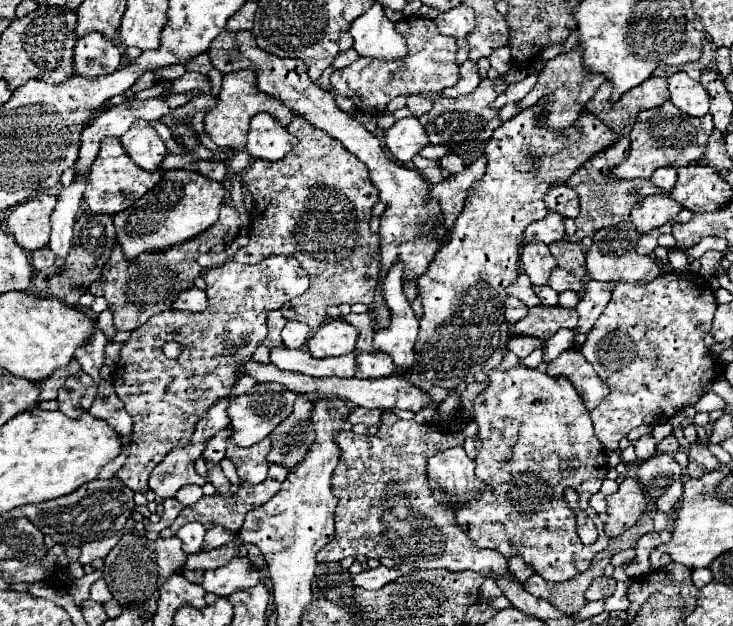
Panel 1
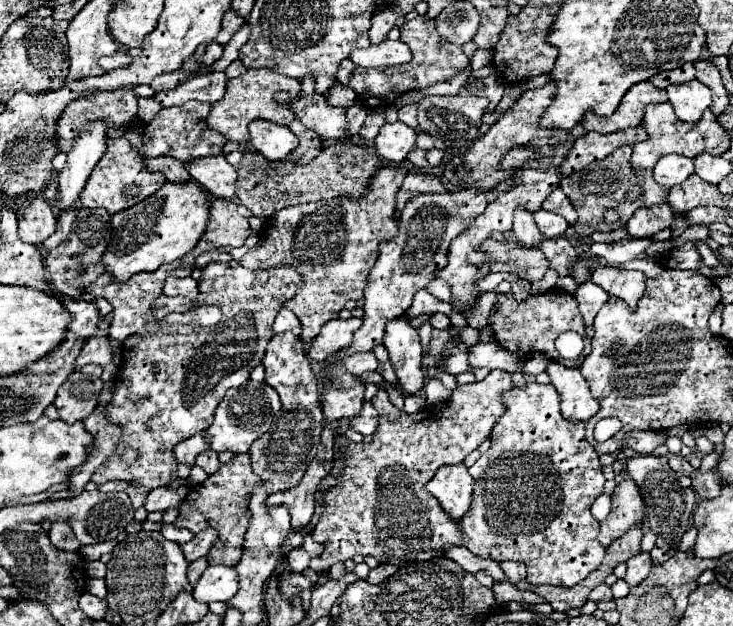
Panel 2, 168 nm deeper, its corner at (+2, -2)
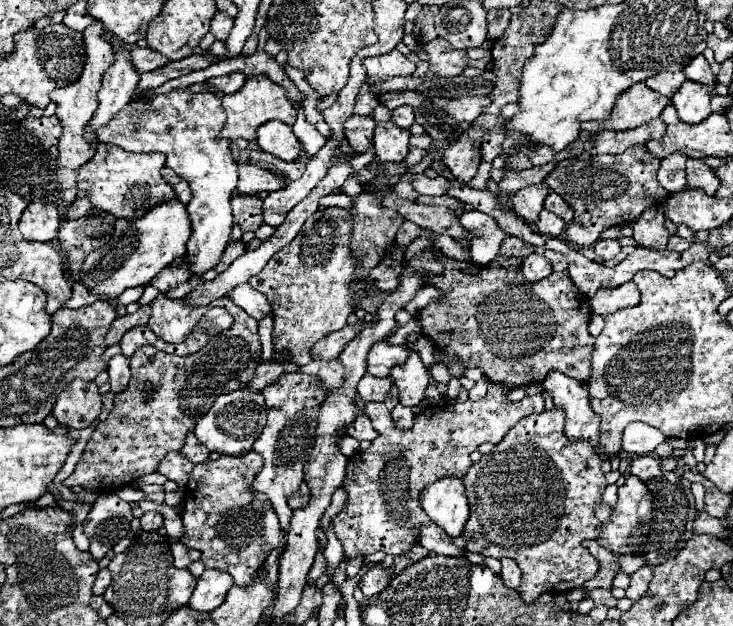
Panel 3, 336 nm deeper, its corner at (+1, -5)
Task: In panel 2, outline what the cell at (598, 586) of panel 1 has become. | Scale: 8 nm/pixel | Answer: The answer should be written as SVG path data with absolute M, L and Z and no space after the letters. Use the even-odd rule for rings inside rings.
M598 585L596 589L592 589L590 591L590 595L588 595L588 601L612 601L612 591L610 591L610 587L608 585Z

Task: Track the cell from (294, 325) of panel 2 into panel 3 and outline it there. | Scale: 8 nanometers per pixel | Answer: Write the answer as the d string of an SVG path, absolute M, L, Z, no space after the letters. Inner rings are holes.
M243 284L243 286L237 286L235 290L229 292L231 300L241 306L251 318L255 318L257 322L261 322L265 316L271 316L273 314L273 306L271 302L261 294L257 292L255 288L251 288L249 284Z

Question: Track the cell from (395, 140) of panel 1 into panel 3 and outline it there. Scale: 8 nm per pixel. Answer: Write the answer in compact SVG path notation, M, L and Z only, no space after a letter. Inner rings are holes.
M393 122L377 124L373 136L375 156L381 162L403 162L403 158L409 152L409 138L411 132L395 126Z

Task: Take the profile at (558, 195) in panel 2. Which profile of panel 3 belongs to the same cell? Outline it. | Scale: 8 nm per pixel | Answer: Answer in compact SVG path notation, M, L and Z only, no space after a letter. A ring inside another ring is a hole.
M549 192L549 194L547 194L547 198L545 198L545 208L547 208L549 212L557 214L559 218L563 218L567 224L569 224L571 218L573 218L571 206L569 206L559 194L555 194L555 192Z

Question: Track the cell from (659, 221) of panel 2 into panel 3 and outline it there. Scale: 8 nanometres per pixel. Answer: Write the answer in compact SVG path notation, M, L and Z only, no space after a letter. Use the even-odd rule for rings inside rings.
M659 206L647 208L635 222L633 222L633 238L639 246L649 248L663 248L669 240L669 232L665 228L665 216Z

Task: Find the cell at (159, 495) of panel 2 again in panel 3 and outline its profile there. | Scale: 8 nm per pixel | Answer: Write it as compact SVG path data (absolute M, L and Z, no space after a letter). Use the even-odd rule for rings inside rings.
M145 512L141 516L141 528L151 532L151 530L157 530L163 526L163 516L159 512Z

